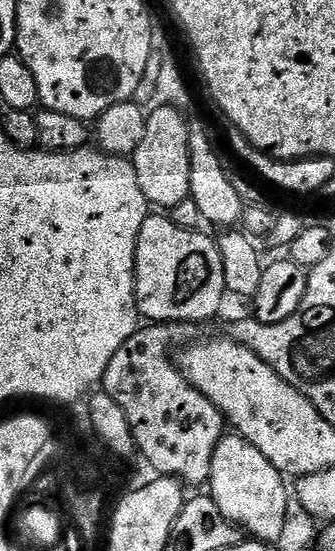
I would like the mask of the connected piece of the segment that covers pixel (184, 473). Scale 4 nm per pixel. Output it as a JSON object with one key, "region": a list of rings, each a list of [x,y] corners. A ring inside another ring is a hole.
{"region":[[[153,322],[148,326],[138,327],[135,334],[131,334],[131,338],[127,338],[127,342],[123,342],[123,346],[119,346],[119,350],[115,350],[115,358],[111,358],[111,362],[107,366],[105,371],[105,378],[103,381],[103,391],[110,395],[115,402],[119,402],[120,408],[123,410],[123,414],[127,414],[127,422],[131,422],[131,434],[135,434],[135,442],[137,443],[137,451],[145,460],[154,468],[154,473],[160,474],[165,478],[172,478],[180,480],[182,485],[190,486],[189,484],[201,484],[204,485],[209,478],[209,471],[213,465],[213,455],[215,450],[219,446],[221,437],[226,435],[227,421],[224,416],[221,415],[221,411],[209,401],[206,396],[199,390],[195,390],[195,386],[182,374],[180,367],[169,357],[169,351],[173,348],[173,343],[176,342],[180,336],[185,336],[189,332],[190,325],[185,322]]]}

